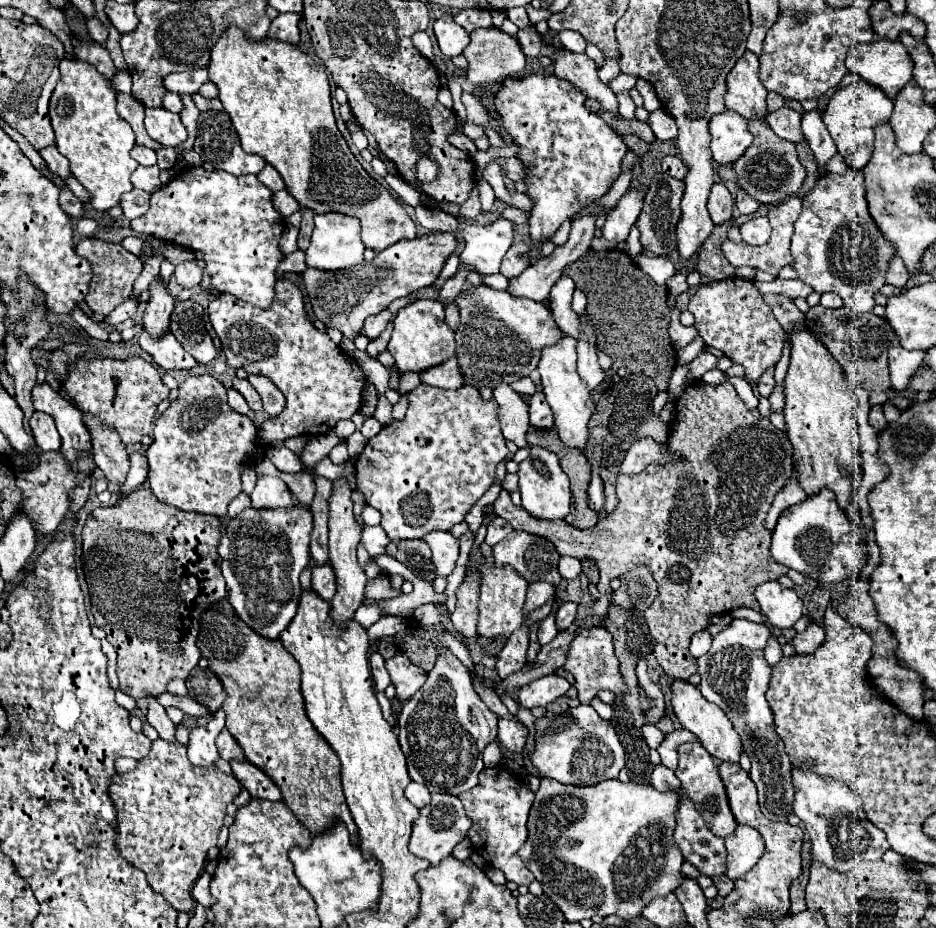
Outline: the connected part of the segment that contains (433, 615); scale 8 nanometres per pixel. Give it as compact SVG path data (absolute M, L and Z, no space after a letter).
M423 604L419 606L414 612L413 617L423 626L430 626L432 624L444 624L448 632L456 637L458 641L463 643L468 649L469 644L456 634L454 626L449 616L442 616L433 604Z

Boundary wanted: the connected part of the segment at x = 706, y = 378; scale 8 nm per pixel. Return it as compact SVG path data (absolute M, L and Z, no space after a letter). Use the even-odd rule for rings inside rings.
M708 370L708 372L702 374L702 382L718 386L718 384L722 384L722 382L734 382L734 378L726 376L726 372L722 372L722 370Z

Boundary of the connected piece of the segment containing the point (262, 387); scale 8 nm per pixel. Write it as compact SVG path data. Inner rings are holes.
M248 374L248 382L256 388L256 392L260 394L262 398L262 404L264 404L264 410L268 416L278 416L282 410L284 410L284 394L264 376L252 376Z

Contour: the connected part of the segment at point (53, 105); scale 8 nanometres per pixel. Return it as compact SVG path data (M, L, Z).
M64 58L60 62L60 74L62 78L50 98L50 120L56 132L56 146L60 154L70 160L72 174L88 190L90 204L106 212L118 206L122 194L134 188L130 182L130 174L138 166L138 162L130 158L134 132L116 112L116 90L112 82L92 64Z

